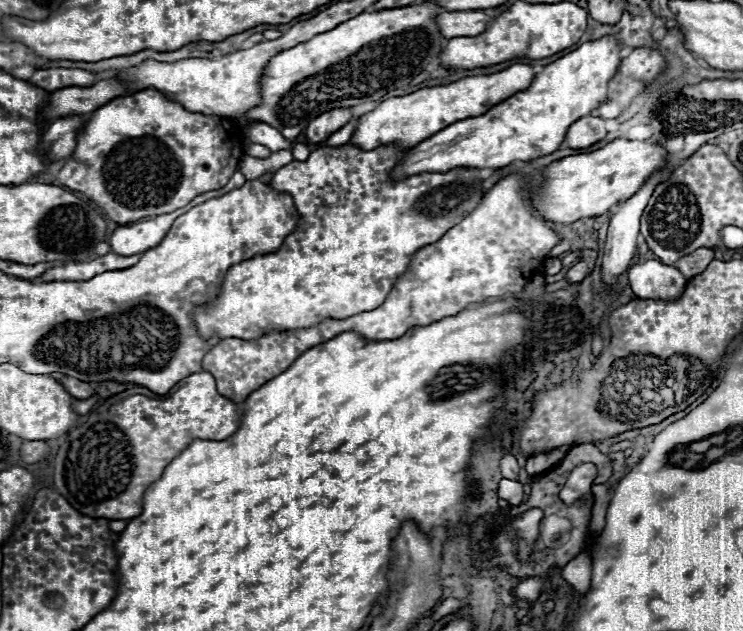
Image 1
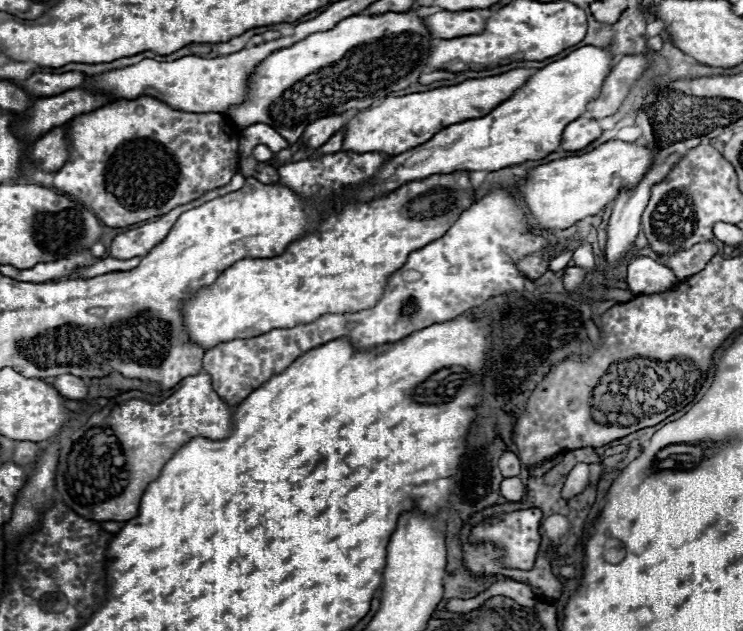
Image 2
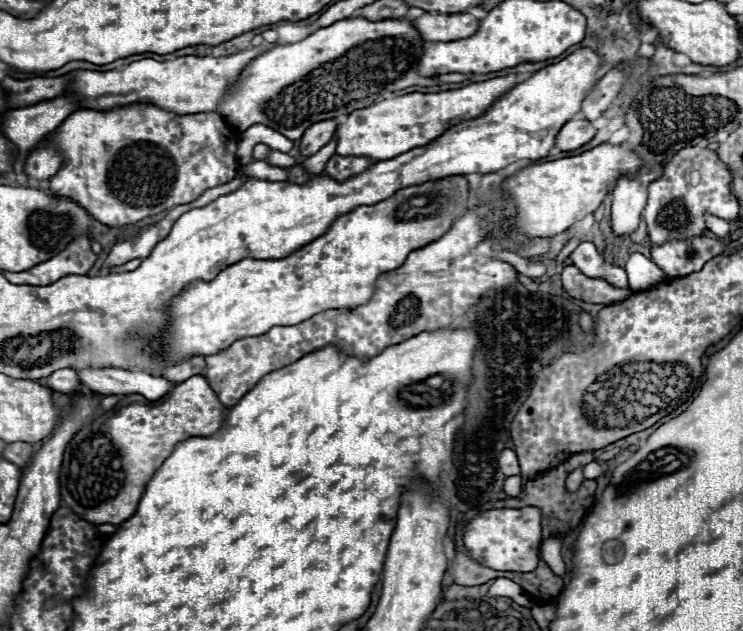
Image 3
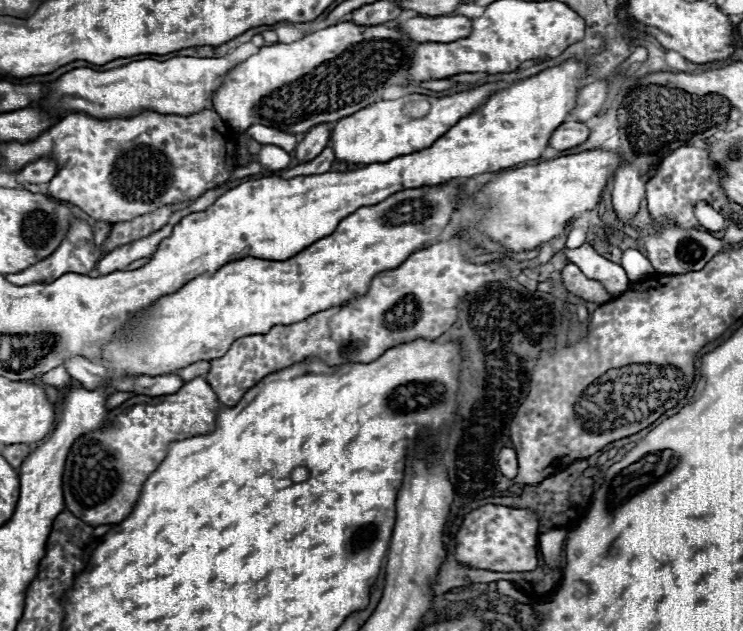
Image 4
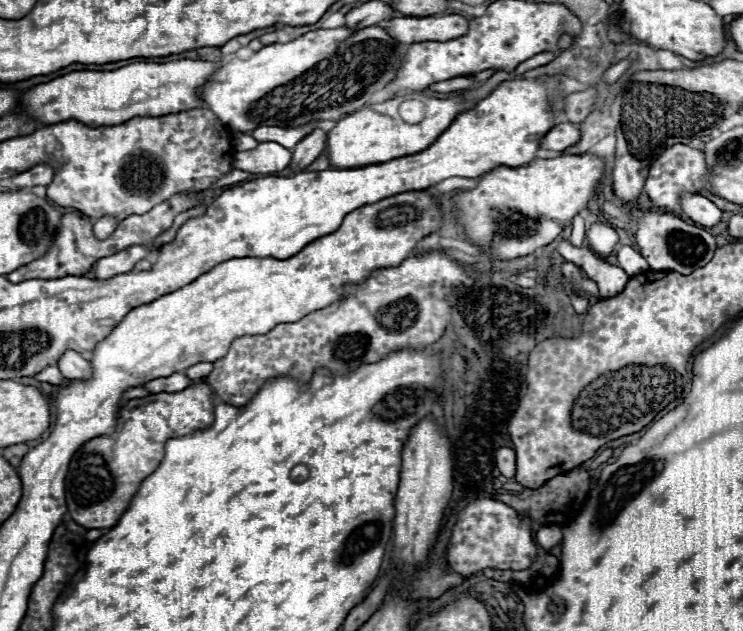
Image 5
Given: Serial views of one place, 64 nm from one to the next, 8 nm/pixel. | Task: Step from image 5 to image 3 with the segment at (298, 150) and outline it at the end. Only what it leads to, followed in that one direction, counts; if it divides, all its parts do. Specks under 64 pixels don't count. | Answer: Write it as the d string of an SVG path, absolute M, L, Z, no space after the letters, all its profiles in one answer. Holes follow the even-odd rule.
M322 120L320 124L312 124L312 128L308 128L308 132L304 132L300 140L300 156L308 158L316 154L322 146L326 146L334 138L336 124L338 120Z

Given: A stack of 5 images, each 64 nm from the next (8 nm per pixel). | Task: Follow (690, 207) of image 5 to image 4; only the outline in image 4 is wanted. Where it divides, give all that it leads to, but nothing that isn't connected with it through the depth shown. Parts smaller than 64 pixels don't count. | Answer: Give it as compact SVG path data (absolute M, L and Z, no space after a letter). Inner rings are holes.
M706 202L694 204L694 216L710 232L718 232L718 230L724 228L724 220L726 218L718 210L714 210L710 204L706 204Z

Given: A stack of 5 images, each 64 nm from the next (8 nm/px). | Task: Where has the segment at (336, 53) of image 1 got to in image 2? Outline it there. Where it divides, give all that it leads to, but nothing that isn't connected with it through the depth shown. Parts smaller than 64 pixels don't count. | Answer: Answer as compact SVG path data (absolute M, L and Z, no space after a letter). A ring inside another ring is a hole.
M412 10L406 14L344 18L330 30L314 32L266 56L250 74L246 100L230 106L226 116L242 130L256 122L268 124L294 144L312 120L344 114L352 108L364 110L388 92L418 82L432 44L438 44L438 40L430 36L422 18Z

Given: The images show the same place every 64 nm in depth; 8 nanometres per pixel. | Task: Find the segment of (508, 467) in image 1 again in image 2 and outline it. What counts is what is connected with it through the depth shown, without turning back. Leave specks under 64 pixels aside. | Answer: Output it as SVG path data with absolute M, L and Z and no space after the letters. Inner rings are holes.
M504 452L500 458L500 470L504 476L518 476L522 470L518 456L514 452Z

